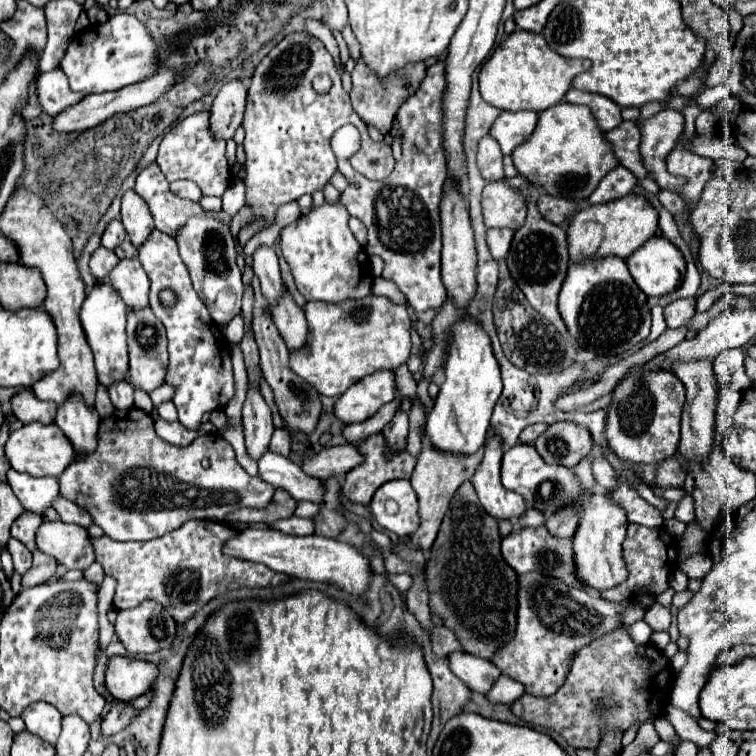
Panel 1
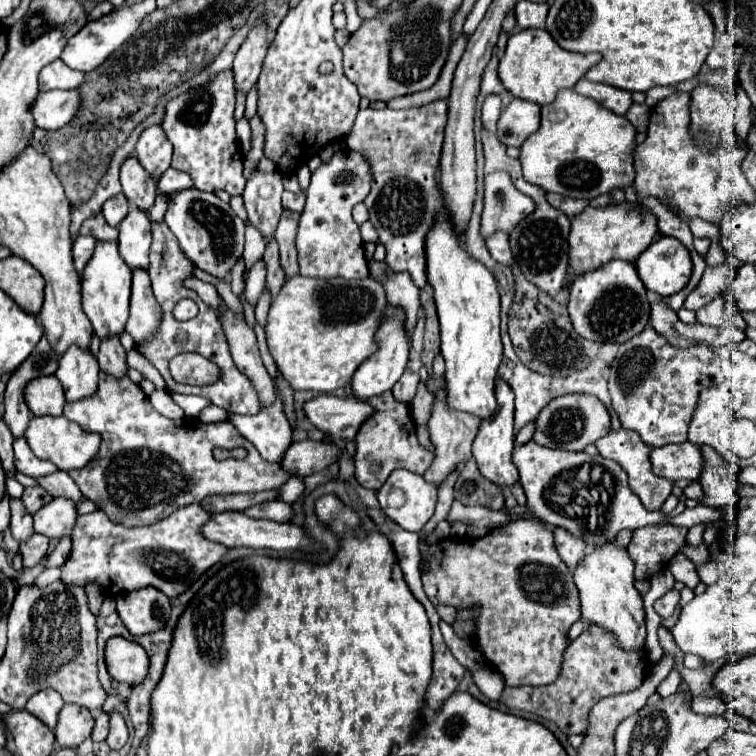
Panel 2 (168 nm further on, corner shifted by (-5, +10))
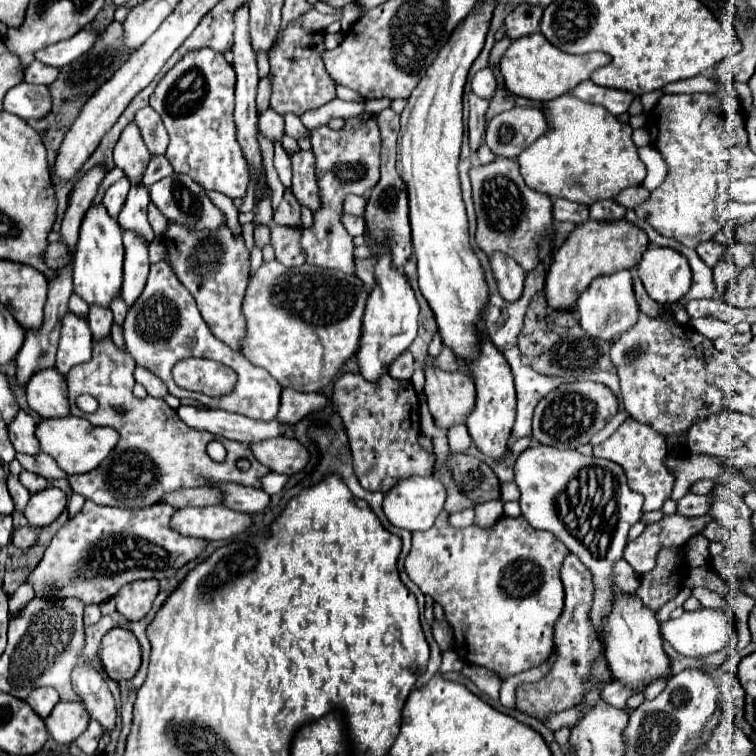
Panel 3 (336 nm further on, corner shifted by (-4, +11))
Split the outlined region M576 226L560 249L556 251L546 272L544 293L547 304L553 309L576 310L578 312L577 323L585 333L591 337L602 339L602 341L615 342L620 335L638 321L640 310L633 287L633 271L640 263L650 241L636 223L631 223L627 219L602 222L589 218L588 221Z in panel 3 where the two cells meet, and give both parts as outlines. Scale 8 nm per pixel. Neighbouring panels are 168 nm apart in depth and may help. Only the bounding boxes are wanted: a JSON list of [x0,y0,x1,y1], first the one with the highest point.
[[544,218,650,310],[573,269,640,342]]

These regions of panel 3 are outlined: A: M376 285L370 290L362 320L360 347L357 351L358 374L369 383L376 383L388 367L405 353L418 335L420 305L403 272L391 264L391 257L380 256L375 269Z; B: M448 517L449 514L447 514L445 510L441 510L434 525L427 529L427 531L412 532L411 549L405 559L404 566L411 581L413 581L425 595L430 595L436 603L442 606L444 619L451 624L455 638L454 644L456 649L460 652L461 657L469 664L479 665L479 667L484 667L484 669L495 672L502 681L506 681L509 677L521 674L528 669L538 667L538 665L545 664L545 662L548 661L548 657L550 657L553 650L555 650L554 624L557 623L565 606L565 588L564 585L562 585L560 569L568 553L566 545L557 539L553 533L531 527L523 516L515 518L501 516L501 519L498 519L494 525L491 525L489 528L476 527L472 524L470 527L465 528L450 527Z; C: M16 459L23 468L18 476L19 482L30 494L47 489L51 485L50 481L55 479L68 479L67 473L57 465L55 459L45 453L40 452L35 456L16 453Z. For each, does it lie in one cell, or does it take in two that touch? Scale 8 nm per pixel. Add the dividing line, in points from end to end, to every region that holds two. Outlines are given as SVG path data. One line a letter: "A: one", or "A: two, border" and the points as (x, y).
A: one
B: one
C: two, border (23, 470), (29, 470), (43, 476), (49, 482)

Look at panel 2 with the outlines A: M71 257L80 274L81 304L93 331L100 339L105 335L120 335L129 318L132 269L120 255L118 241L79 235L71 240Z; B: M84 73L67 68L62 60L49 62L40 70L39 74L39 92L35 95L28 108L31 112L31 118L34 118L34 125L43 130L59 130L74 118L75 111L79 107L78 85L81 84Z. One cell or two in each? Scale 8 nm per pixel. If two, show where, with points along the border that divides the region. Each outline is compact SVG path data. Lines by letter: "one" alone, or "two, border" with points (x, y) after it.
A: two, border (97, 240), (91, 256), (79, 273)
B: two, border (76, 89), (55, 88), (39, 91)

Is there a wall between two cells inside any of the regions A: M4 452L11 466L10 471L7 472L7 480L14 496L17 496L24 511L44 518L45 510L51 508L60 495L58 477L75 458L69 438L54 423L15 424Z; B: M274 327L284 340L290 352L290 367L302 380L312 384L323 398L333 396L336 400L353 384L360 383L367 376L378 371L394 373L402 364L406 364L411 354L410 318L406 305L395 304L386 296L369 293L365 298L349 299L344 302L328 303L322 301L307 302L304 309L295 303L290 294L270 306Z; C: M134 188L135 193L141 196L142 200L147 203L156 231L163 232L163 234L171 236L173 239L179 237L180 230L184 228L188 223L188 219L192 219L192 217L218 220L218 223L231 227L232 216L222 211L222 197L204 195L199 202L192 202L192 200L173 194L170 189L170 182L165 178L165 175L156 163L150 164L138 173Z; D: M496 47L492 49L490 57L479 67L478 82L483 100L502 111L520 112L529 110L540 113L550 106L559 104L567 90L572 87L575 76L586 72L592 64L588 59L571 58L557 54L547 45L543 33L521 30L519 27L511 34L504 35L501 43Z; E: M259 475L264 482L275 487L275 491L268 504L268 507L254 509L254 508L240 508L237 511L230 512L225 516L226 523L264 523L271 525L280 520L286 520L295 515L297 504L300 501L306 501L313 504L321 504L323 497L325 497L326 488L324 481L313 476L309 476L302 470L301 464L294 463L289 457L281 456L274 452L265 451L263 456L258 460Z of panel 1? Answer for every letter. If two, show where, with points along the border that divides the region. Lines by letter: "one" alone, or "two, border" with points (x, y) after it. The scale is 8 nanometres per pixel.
A: two, border (11, 469), (30, 472), (35, 476), (50, 475), (57, 477)
B: two, border (304, 309), (304, 318), (307, 324), (306, 340), (303, 347), (290, 353)
C: two, border (196, 202), (208, 211), (221, 211)
D: one
E: two, border (275, 488), (283, 488), (297, 502)

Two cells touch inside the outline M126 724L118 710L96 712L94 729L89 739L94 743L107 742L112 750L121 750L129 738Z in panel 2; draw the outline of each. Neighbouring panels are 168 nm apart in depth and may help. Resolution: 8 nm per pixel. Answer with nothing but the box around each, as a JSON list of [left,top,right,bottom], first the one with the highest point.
[[105,709,129,750],[89,711,109,743]]

